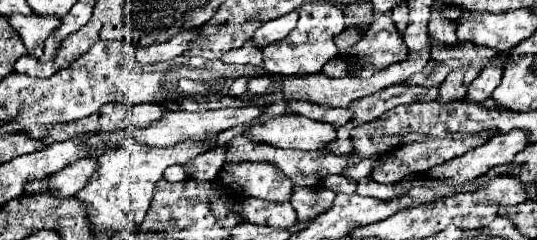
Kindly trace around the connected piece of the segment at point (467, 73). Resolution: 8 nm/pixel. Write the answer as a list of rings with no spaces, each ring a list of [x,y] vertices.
[[[462,68],[462,70],[452,70],[446,80],[440,84],[440,94],[438,94],[438,102],[446,104],[446,102],[456,102],[462,100],[466,96],[466,90],[470,86],[470,82],[478,76],[478,68]]]

